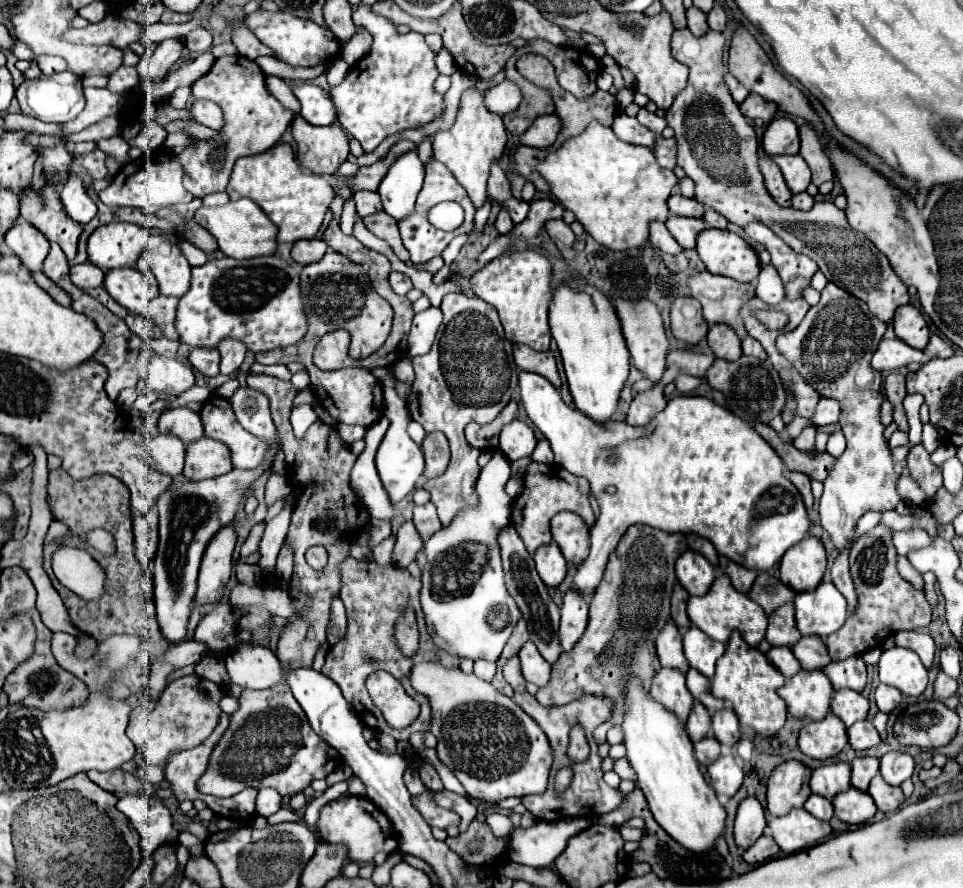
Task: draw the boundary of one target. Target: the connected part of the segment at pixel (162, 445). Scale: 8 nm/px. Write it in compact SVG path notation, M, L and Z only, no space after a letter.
M156 435L148 441L148 451L152 455L154 469L166 475L180 475L184 467L186 445L174 435Z

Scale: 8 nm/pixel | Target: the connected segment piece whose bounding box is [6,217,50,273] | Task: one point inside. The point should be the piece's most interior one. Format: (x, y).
(23, 238)

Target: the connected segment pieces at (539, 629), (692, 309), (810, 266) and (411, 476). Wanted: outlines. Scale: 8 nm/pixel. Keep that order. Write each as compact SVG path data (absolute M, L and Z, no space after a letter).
M510 525L506 527L500 537L498 543L502 547L502 563L504 563L504 573L506 573L506 585L510 595L514 597L514 601L518 603L522 617L528 625L528 633L530 633L530 641L538 647L540 655L548 661L554 663L560 657L560 643L558 643L558 621L560 621L560 609L556 607L556 603L552 601L552 597L548 595L548 587L544 585L544 581L538 577L536 567L534 567L534 559L532 555L526 551L522 539L518 537L518 531Z
M692 297L674 299L670 307L670 321L674 337L686 343L698 343L708 331L708 323L702 317L702 307Z
M750 223L744 227L744 233L766 247L766 251L772 255L772 265L776 267L778 275L784 281L786 297L798 297L800 289L806 287L812 279L812 275L818 271L818 265L804 255L798 255L792 251L774 231L770 231L762 223Z
M390 367L390 375L386 379L382 379L382 387L384 387L384 407L386 407L386 417L390 419L390 427L378 447L376 453L376 467L378 467L378 475L382 479L382 483L386 485L386 491L390 491L390 499L394 499L394 503L398 503L400 499L404 499L410 491L416 489L416 483L420 479L420 475L424 473L424 453L420 449L418 443L414 443L410 439L410 435L406 433L406 427L410 423L410 413L408 413L408 405L404 399L398 397L396 389L394 389L394 369Z

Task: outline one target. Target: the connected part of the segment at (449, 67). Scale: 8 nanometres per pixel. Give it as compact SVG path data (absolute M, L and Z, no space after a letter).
M438 51L436 57L434 57L434 63L436 63L436 69L442 73L442 75L452 75L452 71L456 71L456 63L454 63L454 57L448 53L448 51Z

